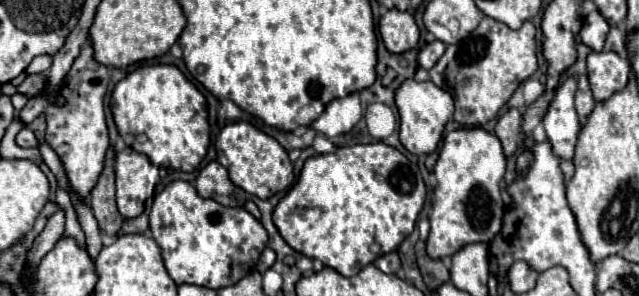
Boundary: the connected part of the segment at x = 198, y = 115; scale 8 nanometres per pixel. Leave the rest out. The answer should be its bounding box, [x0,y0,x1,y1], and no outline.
[111,64,209,172]

